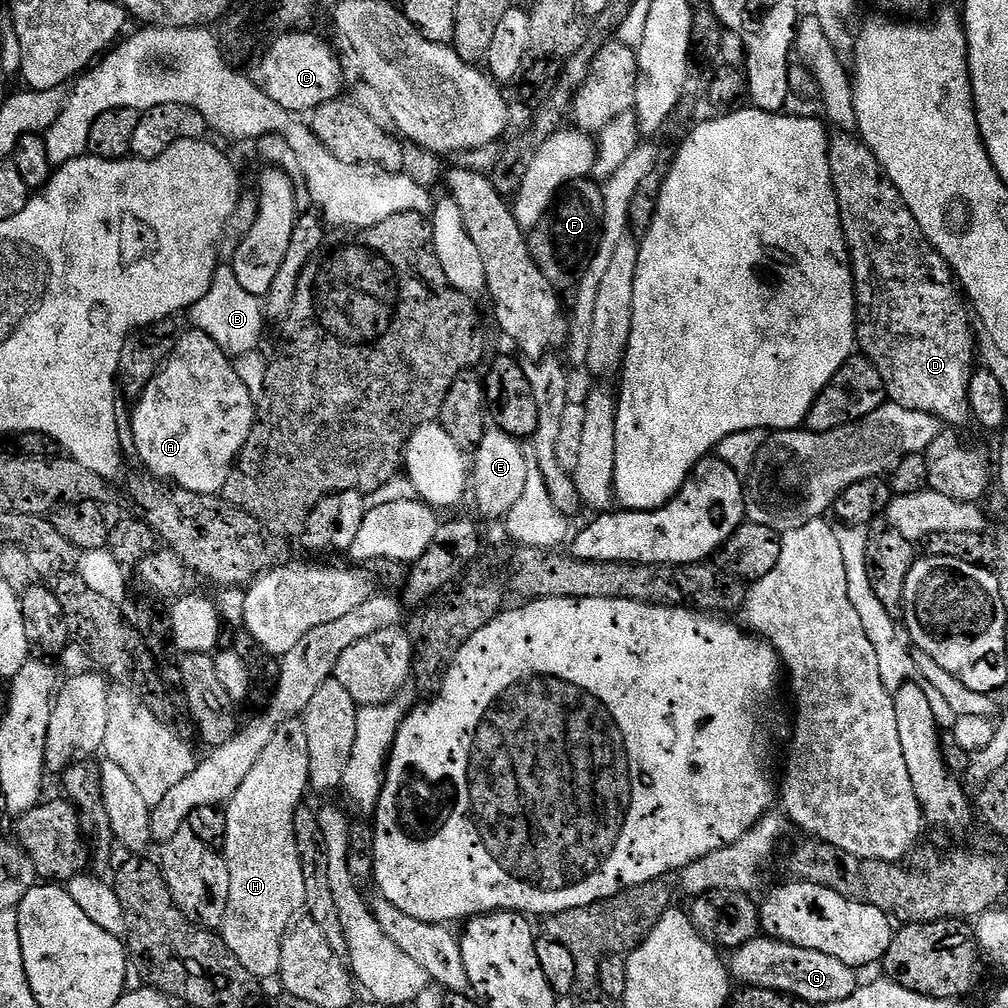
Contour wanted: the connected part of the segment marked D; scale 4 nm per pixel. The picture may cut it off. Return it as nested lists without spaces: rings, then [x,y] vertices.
[[[852,134],[833,135],[828,146],[828,161],[833,186],[840,184],[836,201],[844,200],[840,225],[848,224],[852,244],[856,244],[856,261],[851,265],[855,273],[856,338],[864,336],[863,344],[868,344],[868,351],[863,355],[872,352],[872,356],[876,356],[872,365],[880,364],[877,372],[879,375],[884,372],[880,377],[882,382],[888,380],[884,388],[892,388],[892,395],[887,399],[890,401],[896,396],[892,403],[900,400],[898,406],[908,404],[906,410],[929,412],[948,426],[969,423],[968,383],[974,371],[974,337],[970,316],[952,269],[935,248],[924,248],[924,244],[916,240],[912,224],[908,224],[904,212],[900,212],[896,192],[884,184],[884,170],[863,140]]]

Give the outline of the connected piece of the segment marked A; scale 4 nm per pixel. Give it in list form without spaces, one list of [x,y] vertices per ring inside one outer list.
[[[188,330],[177,342],[166,364],[167,360],[131,409],[130,415],[136,430],[130,435],[130,442],[145,464],[143,467],[157,479],[198,495],[215,496],[223,493],[228,475],[240,459],[240,451],[246,446],[256,425],[257,401],[238,378],[233,361],[201,332]]]

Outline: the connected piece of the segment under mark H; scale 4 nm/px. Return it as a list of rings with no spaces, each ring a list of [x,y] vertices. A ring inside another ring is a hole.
[[[299,719],[287,721],[277,730],[276,735],[271,739],[270,746],[262,753],[262,758],[258,759],[258,764],[254,766],[254,770],[250,771],[244,784],[238,790],[231,803],[226,808],[226,834],[222,841],[222,855],[225,862],[229,866],[230,872],[230,896],[229,906],[225,910],[225,928],[223,930],[225,936],[225,946],[236,952],[236,956],[243,960],[247,968],[254,969],[255,973],[261,973],[264,969],[272,967],[277,961],[279,955],[279,944],[281,933],[284,932],[285,926],[293,926],[296,924],[298,917],[306,908],[306,878],[304,877],[304,867],[300,861],[298,854],[298,846],[296,845],[296,831],[294,830],[294,818],[296,817],[297,808],[305,803],[304,791],[309,791],[308,783],[308,759],[310,758],[310,750],[306,746],[306,734],[304,733],[303,723]]]

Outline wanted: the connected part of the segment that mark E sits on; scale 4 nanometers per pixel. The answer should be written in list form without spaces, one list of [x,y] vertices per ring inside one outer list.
[[[491,425],[474,450],[474,466],[470,470],[470,494],[474,496],[474,502],[479,514],[486,520],[501,521],[509,514],[510,510],[519,501],[525,489],[528,477],[528,468],[530,466],[530,458],[526,456],[526,452],[521,445],[523,444],[517,437],[506,434],[501,430],[499,425]]]

